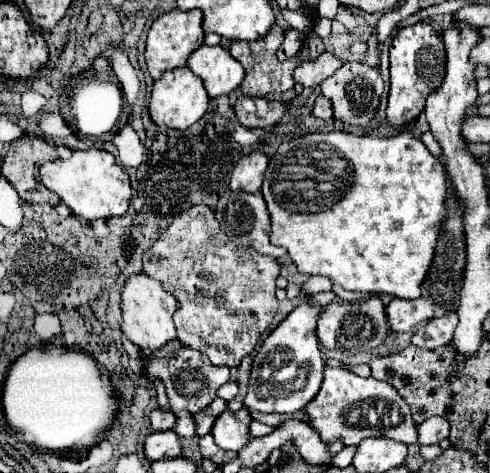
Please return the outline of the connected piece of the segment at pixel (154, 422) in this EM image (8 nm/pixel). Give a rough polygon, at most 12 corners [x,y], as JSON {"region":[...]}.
{"region":[[161,408],[151,412],[151,426],[173,430],[177,416]]}

